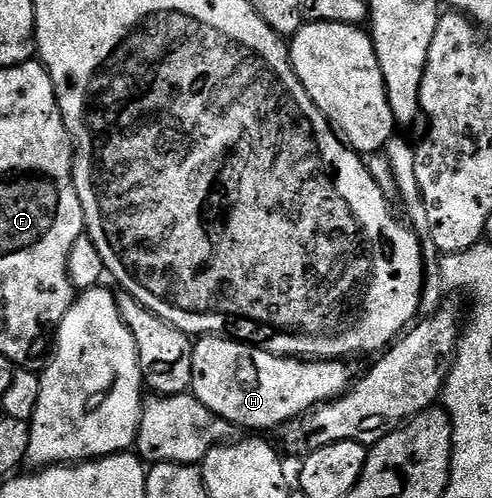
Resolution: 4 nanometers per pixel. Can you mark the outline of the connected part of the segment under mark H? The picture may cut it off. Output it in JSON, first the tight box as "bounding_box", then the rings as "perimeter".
{"bounding_box":[189,335,352,433],"perimeter":[[[208,335],[199,338],[190,348],[190,385],[189,390],[212,413],[221,419],[227,419],[235,428],[247,427],[250,433],[266,433],[280,429],[299,415],[313,411],[320,403],[328,403],[337,399],[349,388],[352,374],[342,361],[307,361],[291,359],[288,355],[273,355],[261,351],[259,347],[251,347],[248,343],[240,343],[237,339],[222,335]]]}

